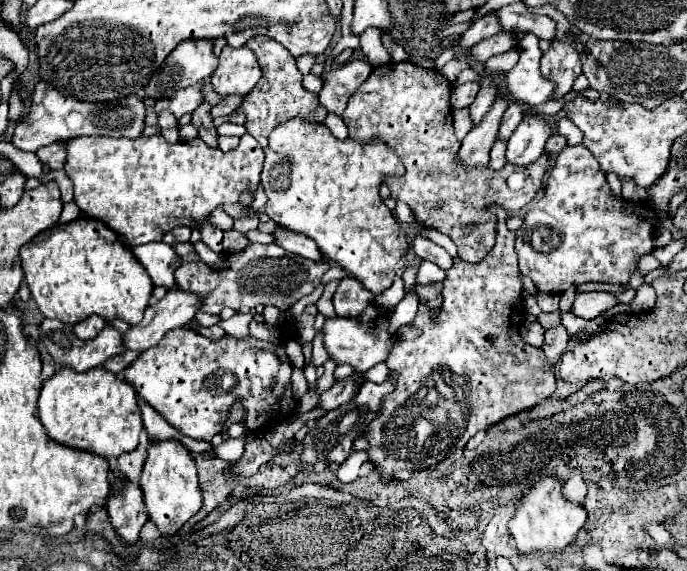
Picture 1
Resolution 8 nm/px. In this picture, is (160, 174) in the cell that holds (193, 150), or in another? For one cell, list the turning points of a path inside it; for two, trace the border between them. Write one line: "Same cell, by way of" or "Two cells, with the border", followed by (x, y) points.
Same cell, by way of (160, 168)

